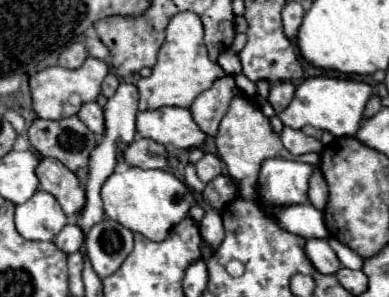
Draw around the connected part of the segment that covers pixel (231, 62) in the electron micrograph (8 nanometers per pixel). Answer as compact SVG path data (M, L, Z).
M225 50L225 52L217 58L217 64L219 64L227 74L239 74L239 72L241 72L239 58L237 58L237 54L233 54L231 50Z

